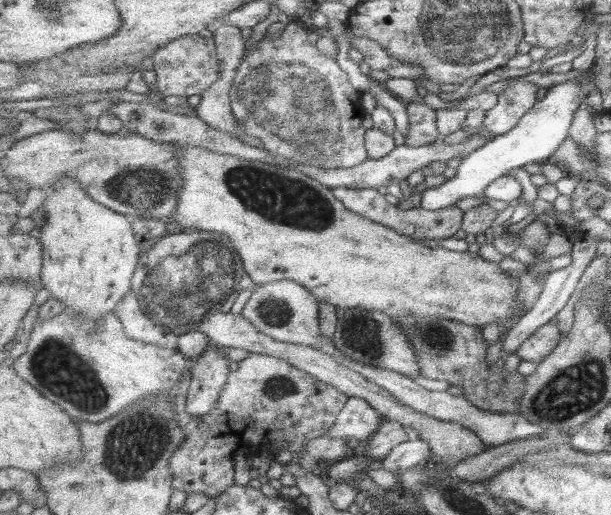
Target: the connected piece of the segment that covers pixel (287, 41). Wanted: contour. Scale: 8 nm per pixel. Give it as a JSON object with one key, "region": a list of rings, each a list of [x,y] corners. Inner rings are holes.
{"region":[[[297,18],[290,22],[287,22],[285,30],[280,35],[280,38],[274,40],[259,40],[256,46],[252,46],[251,49],[246,51],[243,63],[237,70],[236,81],[231,88],[230,98],[232,101],[232,110],[236,115],[236,118],[240,121],[240,127],[247,134],[258,137],[265,147],[272,154],[281,155],[281,157],[287,157],[287,159],[293,159],[293,161],[301,161],[301,163],[311,163],[315,167],[323,167],[323,169],[341,169],[341,168],[353,168],[361,166],[361,163],[369,160],[368,148],[366,147],[366,131],[363,127],[363,121],[361,120],[364,115],[367,115],[367,111],[363,111],[361,108],[361,95],[362,92],[358,91],[349,82],[347,73],[339,67],[339,63],[334,57],[327,57],[319,51],[316,44],[309,43],[307,39],[307,33],[309,28],[305,26],[302,19]]]}

